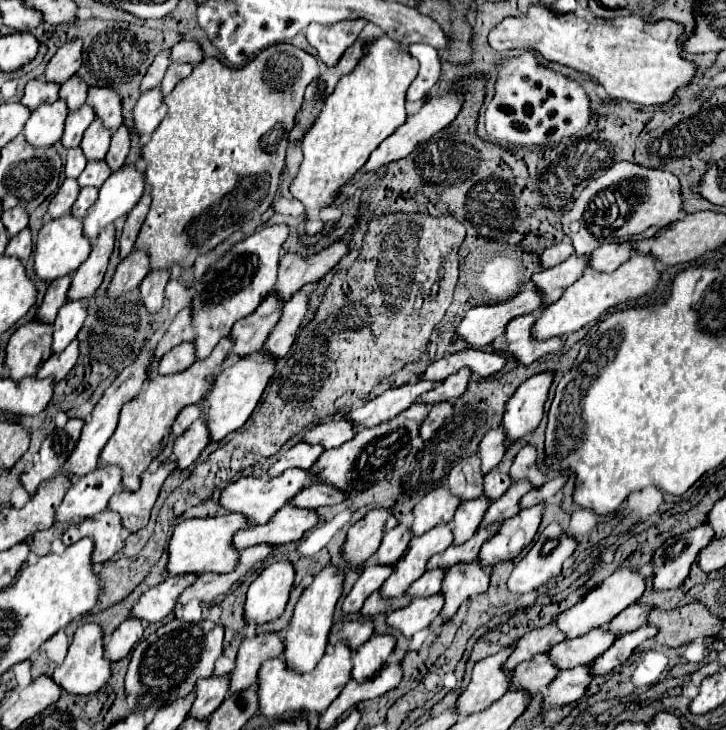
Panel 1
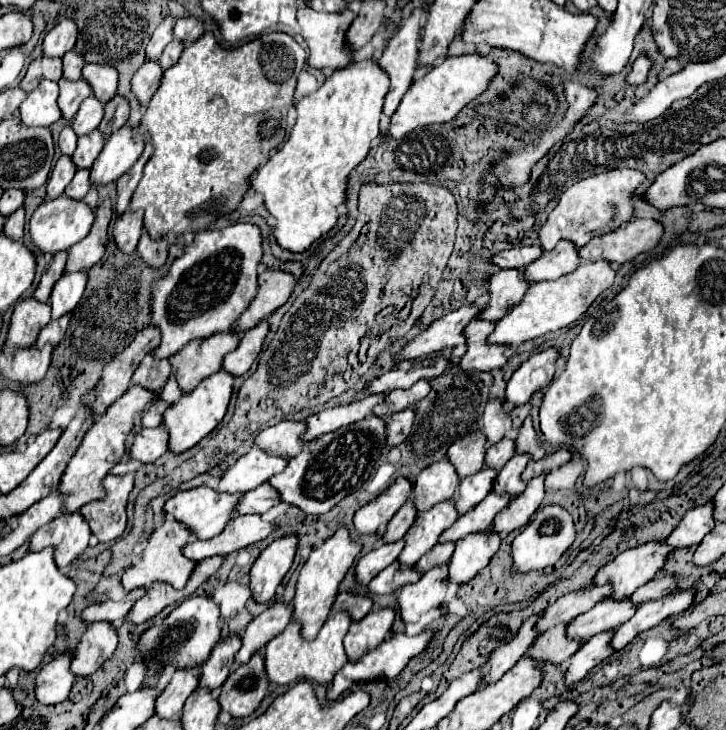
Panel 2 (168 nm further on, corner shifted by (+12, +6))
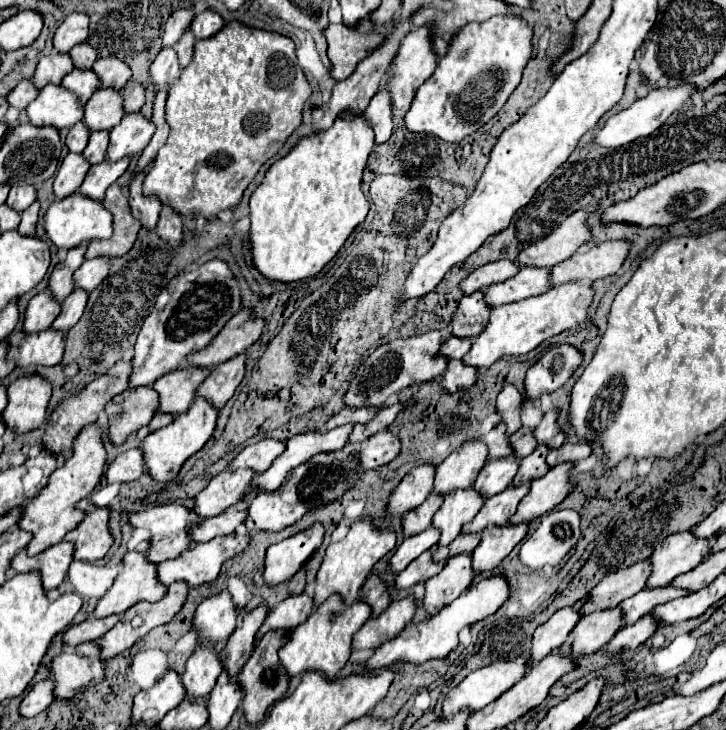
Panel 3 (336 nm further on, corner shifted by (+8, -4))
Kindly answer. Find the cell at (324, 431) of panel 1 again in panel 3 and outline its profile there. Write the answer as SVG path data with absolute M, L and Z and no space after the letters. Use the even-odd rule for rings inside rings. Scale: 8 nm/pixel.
M260 440L256 444L246 446L228 466L228 470L236 468L252 468L256 472L264 472L272 466L272 462L286 450L286 442L282 440Z

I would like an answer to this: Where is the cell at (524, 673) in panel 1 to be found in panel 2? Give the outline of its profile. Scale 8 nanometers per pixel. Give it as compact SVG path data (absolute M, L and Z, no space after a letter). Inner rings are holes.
M560 624L548 632L542 632L536 638L536 642L528 654L534 660L538 660L540 664L544 664L544 662L554 662L554 664L566 662L584 644L584 640L580 640L580 638L568 638L566 626L568 624Z

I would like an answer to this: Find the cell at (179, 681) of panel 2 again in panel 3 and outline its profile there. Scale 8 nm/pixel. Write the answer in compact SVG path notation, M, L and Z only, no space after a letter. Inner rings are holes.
M200 644L194 654L186 662L186 670L182 674L182 684L186 688L186 696L190 700L206 698L212 692L216 678L222 674L222 664L218 658L218 648Z

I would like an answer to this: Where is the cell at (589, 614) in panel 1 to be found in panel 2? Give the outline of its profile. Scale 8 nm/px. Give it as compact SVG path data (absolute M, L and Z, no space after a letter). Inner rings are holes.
M646 542L616 556L610 564L598 570L596 582L604 584L612 580L612 598L630 596L636 588L650 582L666 564L672 546L666 542Z

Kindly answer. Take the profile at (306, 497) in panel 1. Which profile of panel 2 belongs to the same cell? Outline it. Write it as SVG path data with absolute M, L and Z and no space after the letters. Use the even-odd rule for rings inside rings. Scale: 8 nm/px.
M268 482L256 486L256 490L250 490L248 494L244 494L240 498L240 502L236 504L236 512L240 516L244 514L264 514L266 510L270 510L272 506L280 504L276 490L272 490L272 486Z

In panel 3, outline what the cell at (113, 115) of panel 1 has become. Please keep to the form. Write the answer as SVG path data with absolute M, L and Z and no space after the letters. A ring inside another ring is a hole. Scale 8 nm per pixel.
M114 56L110 58L100 58L96 60L96 64L92 66L92 70L96 72L98 80L100 80L100 88L114 88L114 90L122 90L124 84L130 80L132 72L126 68L126 64L122 60L116 60Z

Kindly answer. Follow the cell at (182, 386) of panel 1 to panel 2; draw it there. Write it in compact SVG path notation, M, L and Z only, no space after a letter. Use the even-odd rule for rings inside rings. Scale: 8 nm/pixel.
M130 386L116 402L112 402L106 412L94 420L92 428L84 434L80 448L76 450L76 454L72 456L72 460L68 462L60 484L56 488L58 494L68 494L68 498L64 500L64 510L66 514L70 514L72 510L80 510L84 504L92 502L92 500L100 500L104 498L104 490L100 486L102 478L110 472L112 466L118 464L118 460L124 456L126 452L126 436L132 430L132 420L134 414L144 412L150 404L154 404L154 394L142 386Z

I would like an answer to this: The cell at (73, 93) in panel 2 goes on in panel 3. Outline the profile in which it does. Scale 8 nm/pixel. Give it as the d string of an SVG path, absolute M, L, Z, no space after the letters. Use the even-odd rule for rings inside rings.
M74 70L62 80L62 86L66 90L70 90L80 100L80 104L84 106L90 100L90 96L98 90L98 80L96 80L96 74L92 70L88 70L88 72Z

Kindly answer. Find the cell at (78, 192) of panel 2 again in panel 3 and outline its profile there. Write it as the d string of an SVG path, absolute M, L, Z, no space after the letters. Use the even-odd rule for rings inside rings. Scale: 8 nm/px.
M106 160L96 164L96 166L90 166L82 186L80 186L80 194L82 196L88 196L92 200L102 200L104 198L104 192L110 184L114 184L122 174L124 170L128 168L128 160L118 160L116 164L108 164Z

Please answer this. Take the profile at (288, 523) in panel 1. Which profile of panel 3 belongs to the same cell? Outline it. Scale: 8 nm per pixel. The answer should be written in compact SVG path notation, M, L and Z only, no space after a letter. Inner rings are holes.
M230 534L230 536L222 536L222 538L212 538L208 542L200 542L196 544L194 548L190 548L188 552L184 552L184 556L178 556L174 560L166 560L164 564L158 566L158 576L160 576L160 582L162 584L172 584L176 580L186 580L192 588L204 584L204 582L212 582L218 574L220 574L220 568L226 560L238 556L240 552L244 552L248 546L250 546L250 540L252 536L250 534Z

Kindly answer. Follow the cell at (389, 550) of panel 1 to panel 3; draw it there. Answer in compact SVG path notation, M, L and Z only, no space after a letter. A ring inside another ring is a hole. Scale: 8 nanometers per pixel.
M430 494L418 508L410 510L404 516L404 520L402 520L402 534L404 534L404 538L410 538L414 534L420 534L420 532L428 530L430 522L432 522L432 516L440 508L440 504L442 504L440 496L432 496Z

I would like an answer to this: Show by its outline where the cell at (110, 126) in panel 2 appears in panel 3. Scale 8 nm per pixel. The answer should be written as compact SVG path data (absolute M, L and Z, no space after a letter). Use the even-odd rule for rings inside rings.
M128 80L128 84L122 90L122 98L124 98L124 112L126 114L140 112L142 104L144 104L144 86L136 84L136 80Z

